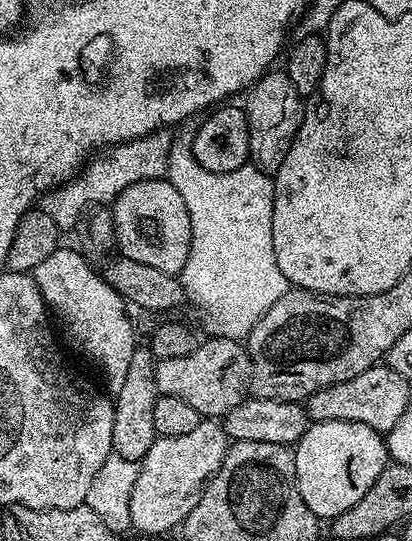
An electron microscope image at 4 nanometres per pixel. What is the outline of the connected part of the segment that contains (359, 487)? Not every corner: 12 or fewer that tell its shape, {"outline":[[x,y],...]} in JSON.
{"outline":[[310,423],[293,448],[307,510],[332,521],[385,469],[382,433]]}

